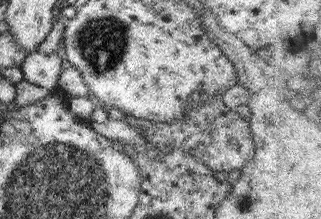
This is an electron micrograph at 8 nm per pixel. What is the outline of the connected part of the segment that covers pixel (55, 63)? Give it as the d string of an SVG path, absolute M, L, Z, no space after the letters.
M59 49L59 52L54 53L54 55L42 55L42 53L37 52L25 55L20 69L22 78L26 82L42 86L42 88L54 89L64 65L64 58Z

